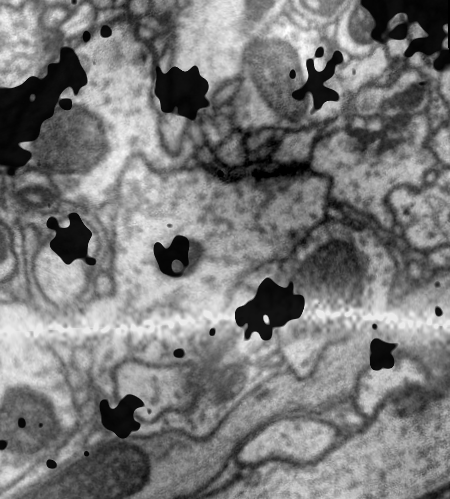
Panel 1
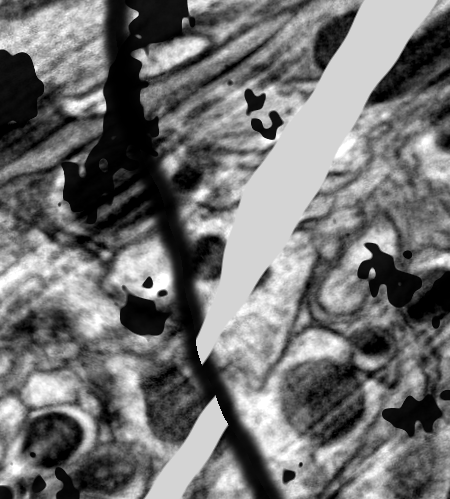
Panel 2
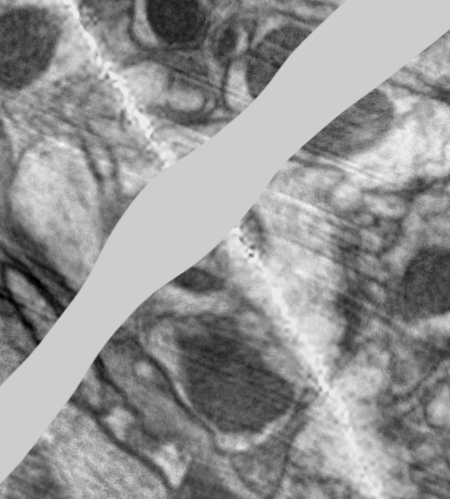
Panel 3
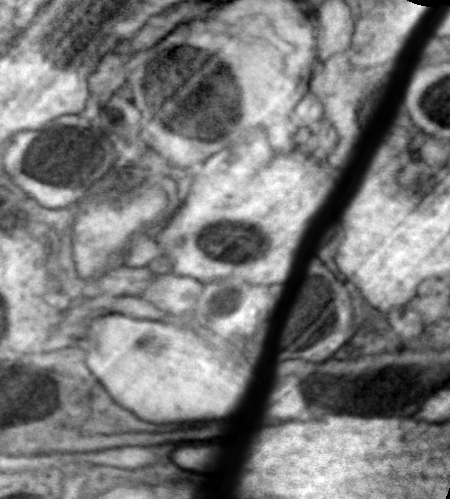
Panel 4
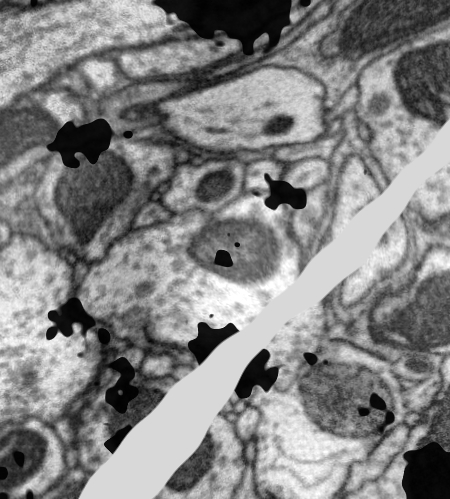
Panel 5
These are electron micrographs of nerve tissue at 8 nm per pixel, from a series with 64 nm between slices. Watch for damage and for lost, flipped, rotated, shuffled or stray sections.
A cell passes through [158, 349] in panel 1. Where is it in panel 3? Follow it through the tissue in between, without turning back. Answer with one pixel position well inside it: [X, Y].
[69, 100]

